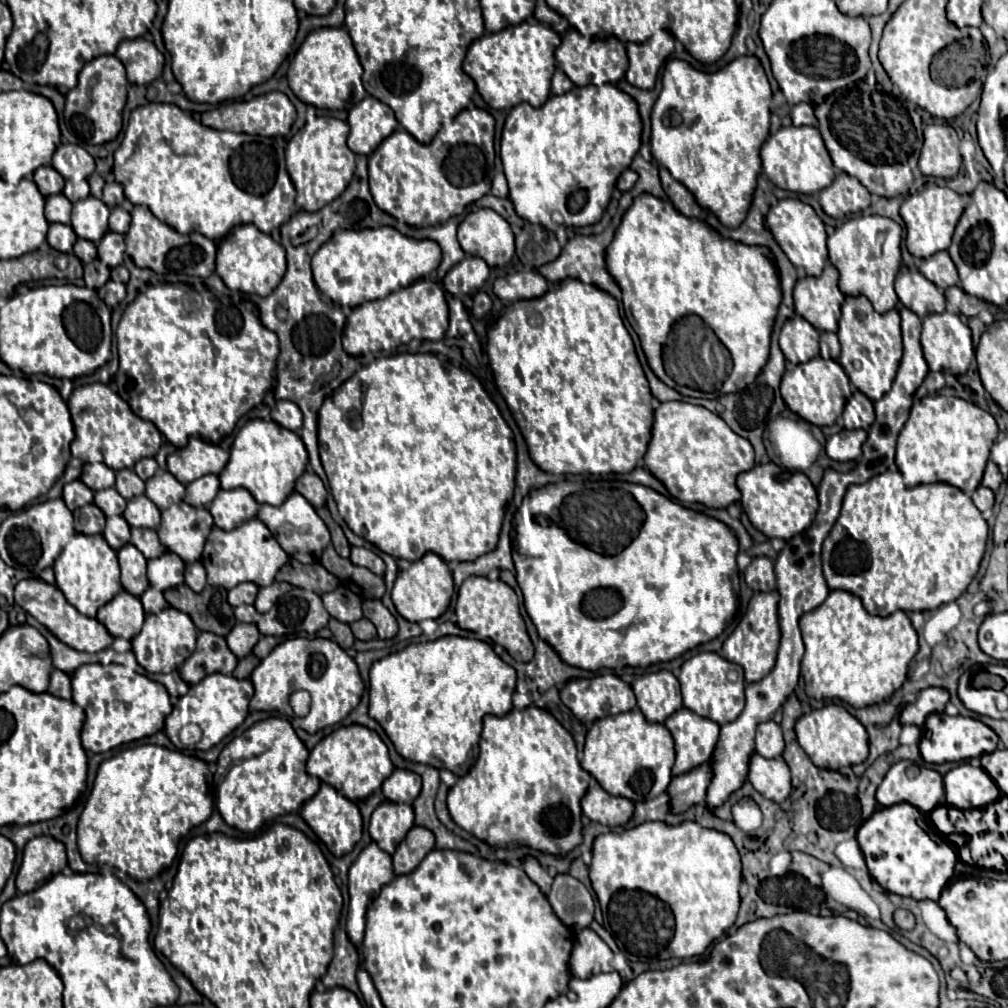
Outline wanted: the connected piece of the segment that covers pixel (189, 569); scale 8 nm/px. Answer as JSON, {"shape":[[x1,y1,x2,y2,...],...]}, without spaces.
{"shape":[[200,562,194,564,186,564,186,584,194,590,194,592,202,592,206,586,206,570]]}

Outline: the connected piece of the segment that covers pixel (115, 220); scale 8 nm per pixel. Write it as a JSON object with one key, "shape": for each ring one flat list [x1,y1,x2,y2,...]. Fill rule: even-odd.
{"shape":[[120,206,112,208,112,214,110,214,110,232,126,234,128,226,130,226,130,214,124,208,120,208]]}

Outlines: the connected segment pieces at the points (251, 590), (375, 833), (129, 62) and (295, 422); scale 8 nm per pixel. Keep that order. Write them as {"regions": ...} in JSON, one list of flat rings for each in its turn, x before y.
{"regions":[[[242,582,238,586,234,586,230,592,228,592,228,604,230,606,240,606,240,604,254,604,254,598,256,598,256,592,258,592,258,586,252,584,252,582]],[[382,802,370,820,372,840,388,854,394,854,396,846,404,840,408,830,414,826,414,812,410,804]],[[144,38,122,42,118,46,116,58,124,64,132,84,150,84,162,74,164,56,152,42]],[[280,400,272,408,272,420,280,424,282,428,288,428,290,432,298,432,302,428,302,412,296,404]]]}

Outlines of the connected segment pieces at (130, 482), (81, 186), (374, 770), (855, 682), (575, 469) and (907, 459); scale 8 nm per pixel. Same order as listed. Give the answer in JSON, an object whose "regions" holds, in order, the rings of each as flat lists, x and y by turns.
{"regions":[[[132,468,116,472,116,486,114,488,120,492,120,496,124,496,124,500,144,494,144,482,136,476,136,472]],[[68,180,66,186,64,186,64,196,68,196,70,202,76,202,76,200,84,200,90,196,90,188,88,188,88,182,86,180,80,180,80,182,72,182]],[[358,724,342,726,334,730,330,736,322,738,310,752,306,768,310,776,316,776,322,782,330,784,352,802,366,800,368,796,372,796,394,770,388,756,388,748,380,740,380,736,374,730]],[[834,590,828,598,814,608,812,612,800,618,800,630,804,638,804,658,802,658,802,678,806,682,806,694,816,700,842,700,854,708,866,708,874,704,888,702,892,694,904,684,908,676,908,668,912,658,918,652,918,634,914,634,914,626,908,616,898,610,886,618,872,616,864,610,860,598]],[[564,280,542,298,510,304,488,330,488,356,496,386,528,444,534,464,552,474,628,474,650,442,652,394,624,328,616,300,578,280]],[[926,396,916,400,896,444,896,466,908,488,930,482,944,482,972,494,984,474,990,446,998,436,992,414,972,402,948,396]]]}

